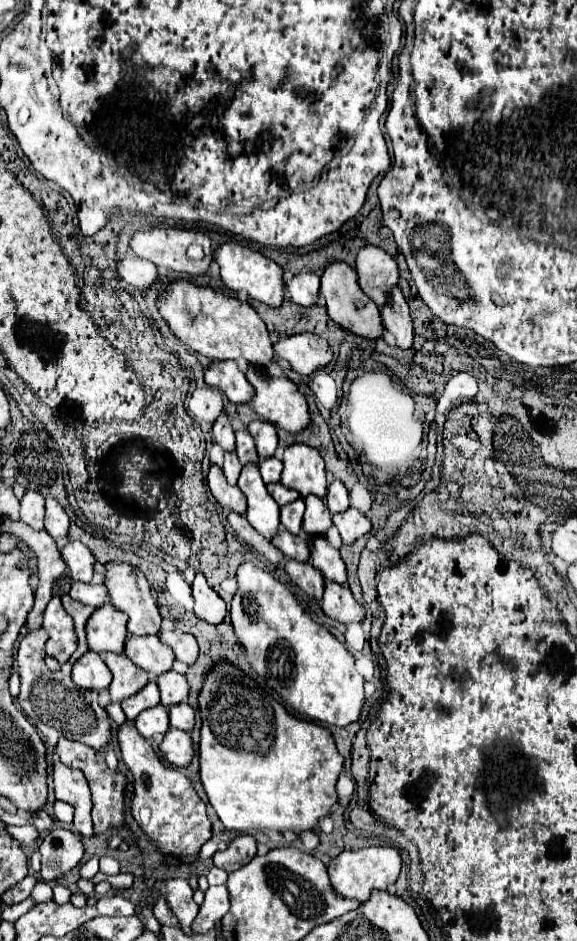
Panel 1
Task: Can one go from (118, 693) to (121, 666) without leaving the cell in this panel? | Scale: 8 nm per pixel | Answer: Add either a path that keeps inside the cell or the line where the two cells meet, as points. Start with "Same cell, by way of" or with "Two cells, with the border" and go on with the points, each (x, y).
Same cell, by way of (118, 679)

